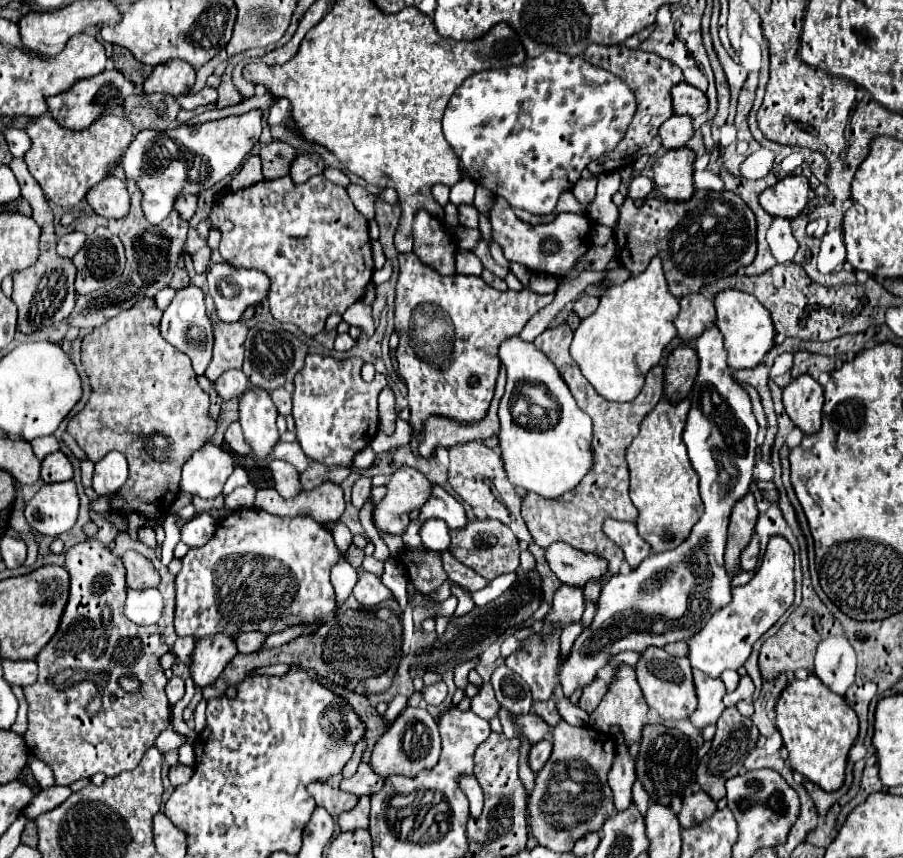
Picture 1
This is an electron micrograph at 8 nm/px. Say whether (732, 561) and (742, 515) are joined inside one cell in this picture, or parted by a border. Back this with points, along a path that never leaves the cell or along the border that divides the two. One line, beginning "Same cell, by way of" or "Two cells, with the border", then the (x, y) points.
Same cell, by way of (738, 538)

